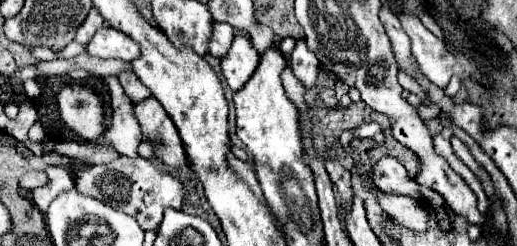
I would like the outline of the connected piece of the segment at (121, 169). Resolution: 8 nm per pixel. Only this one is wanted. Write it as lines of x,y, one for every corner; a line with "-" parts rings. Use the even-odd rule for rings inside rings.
120,156
118,160
106,166
86,166
76,176
76,188
86,196
102,200
108,206
134,216
142,230
156,230
162,222
162,212
166,208
182,210
182,206
188,200
188,190
180,176
164,172
162,168
154,166
150,160
144,160
140,156
138,158

